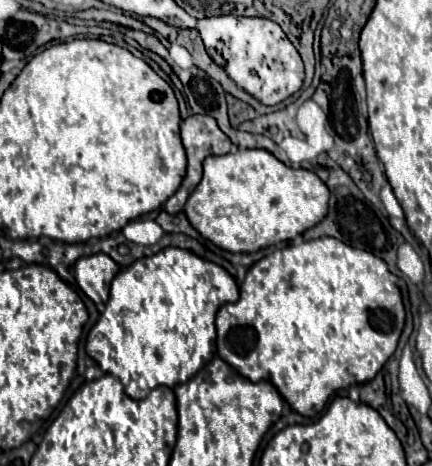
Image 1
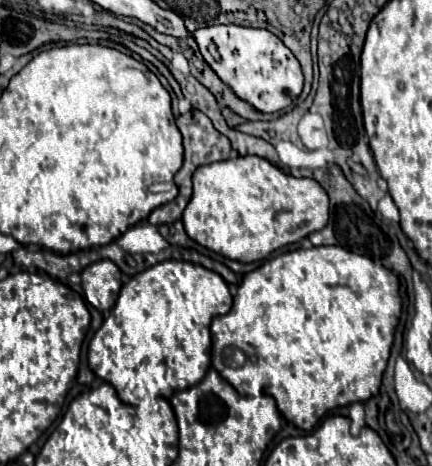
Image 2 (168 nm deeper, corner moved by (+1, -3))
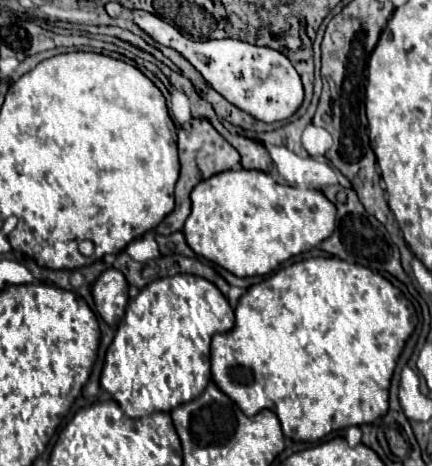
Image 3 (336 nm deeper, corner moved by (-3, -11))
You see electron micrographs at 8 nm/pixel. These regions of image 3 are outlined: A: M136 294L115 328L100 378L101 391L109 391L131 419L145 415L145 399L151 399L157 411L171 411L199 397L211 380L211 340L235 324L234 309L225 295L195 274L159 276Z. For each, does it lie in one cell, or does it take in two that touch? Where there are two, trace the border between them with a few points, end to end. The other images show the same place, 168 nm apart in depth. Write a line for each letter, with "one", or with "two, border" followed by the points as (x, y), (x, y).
A: one

